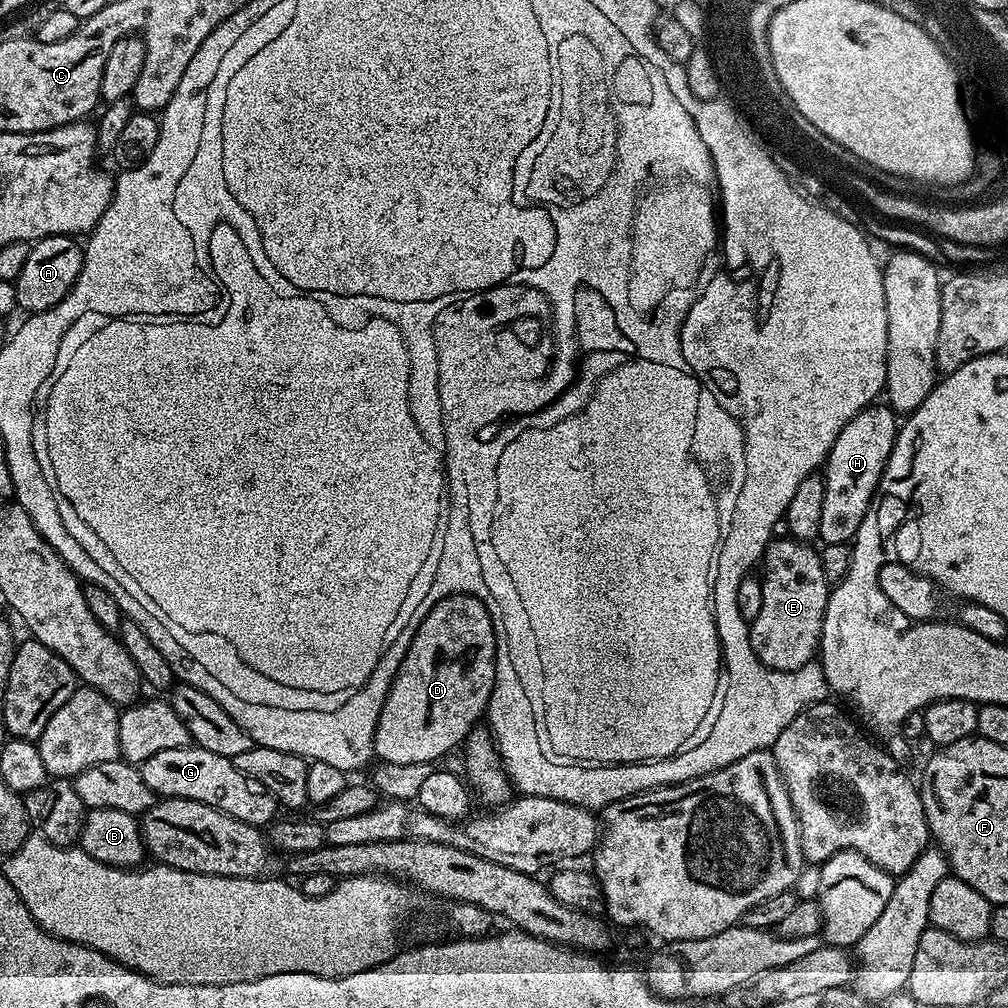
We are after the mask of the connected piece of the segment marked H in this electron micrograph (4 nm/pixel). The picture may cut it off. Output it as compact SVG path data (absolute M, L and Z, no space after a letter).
M877 402L863 408L834 438L834 446L822 465L826 498L822 498L820 540L824 544L848 544L856 539L858 526L866 518L866 510L876 497L876 488L884 473L886 462L894 450L898 416L887 403Z

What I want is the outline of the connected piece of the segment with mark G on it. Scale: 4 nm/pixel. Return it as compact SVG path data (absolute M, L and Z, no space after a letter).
M195 746L161 750L159 754L150 754L139 769L142 782L146 782L157 797L177 796L202 802L222 810L222 814L230 814L230 818L238 818L238 822L257 826L271 825L277 819L278 805L266 786L262 786L262 782L254 782L254 778L246 778L246 774L234 766L232 759L222 754Z

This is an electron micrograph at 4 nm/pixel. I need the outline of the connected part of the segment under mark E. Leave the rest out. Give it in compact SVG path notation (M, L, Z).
M791 538L773 539L762 557L762 611L758 618L750 622L748 637L754 654L768 668L779 672L793 672L802 666L813 663L820 651L820 635L822 622L828 605L830 581L826 578L826 570L822 570L820 552L811 543Z

